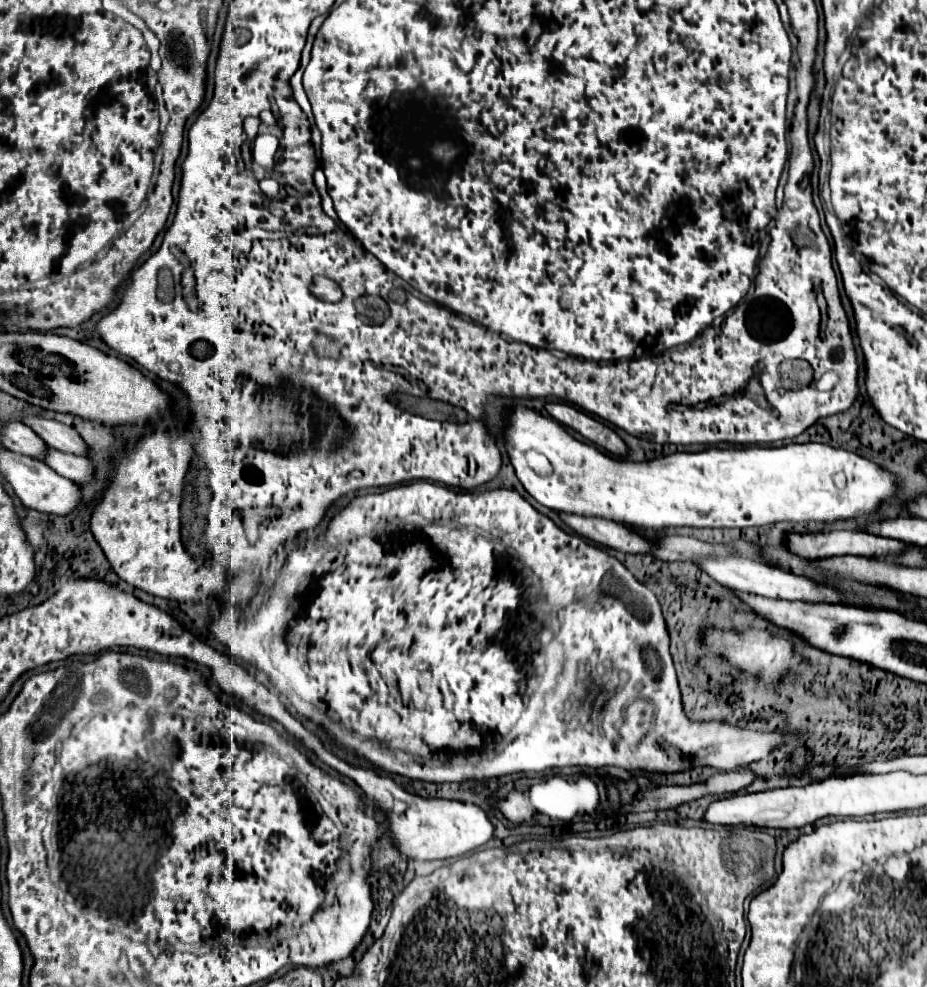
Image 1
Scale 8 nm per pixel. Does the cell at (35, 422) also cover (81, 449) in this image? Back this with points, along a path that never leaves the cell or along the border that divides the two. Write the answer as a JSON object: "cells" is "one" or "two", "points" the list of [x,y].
{"cells":"one","points":[[58,435]]}

